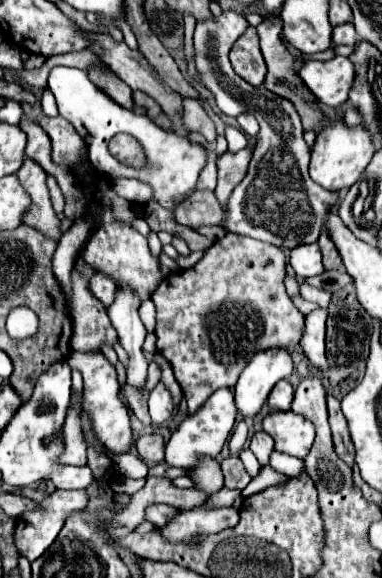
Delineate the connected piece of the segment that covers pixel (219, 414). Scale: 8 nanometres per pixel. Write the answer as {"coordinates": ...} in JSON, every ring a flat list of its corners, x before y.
{"coordinates":[[227,387,217,389,207,401,205,405,191,417,185,417,181,421,181,425,177,427,177,431,171,435,167,449,165,449,165,461,173,467,181,467,181,469,191,469,197,465,199,457,203,455,211,455,217,457,219,451,223,449,233,425,235,425,235,401,233,401,233,393]]}

